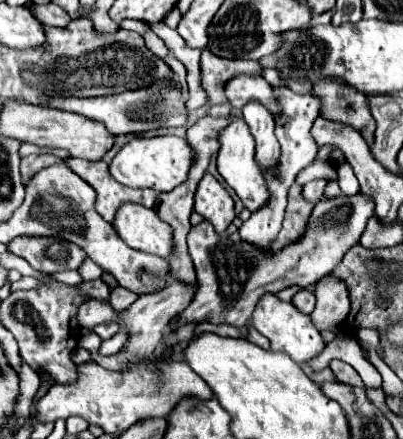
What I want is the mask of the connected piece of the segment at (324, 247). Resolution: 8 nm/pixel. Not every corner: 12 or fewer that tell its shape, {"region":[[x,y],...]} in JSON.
{"region":[[323,199],[279,251],[219,235],[187,245],[181,323],[241,327],[263,293],[309,287],[359,243],[373,201]]}

